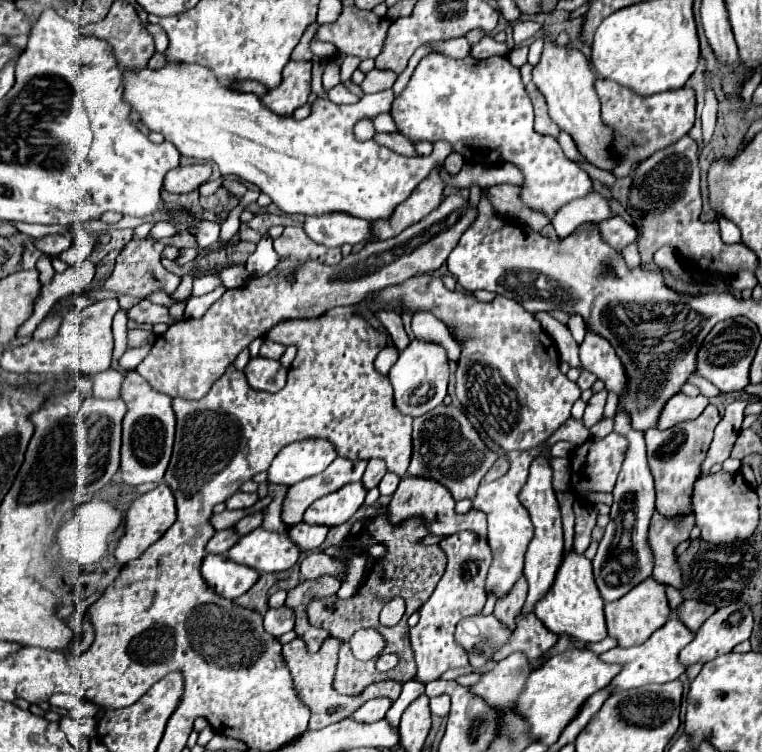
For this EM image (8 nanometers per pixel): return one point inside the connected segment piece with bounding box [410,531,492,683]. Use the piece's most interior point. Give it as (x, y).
(462, 586)

